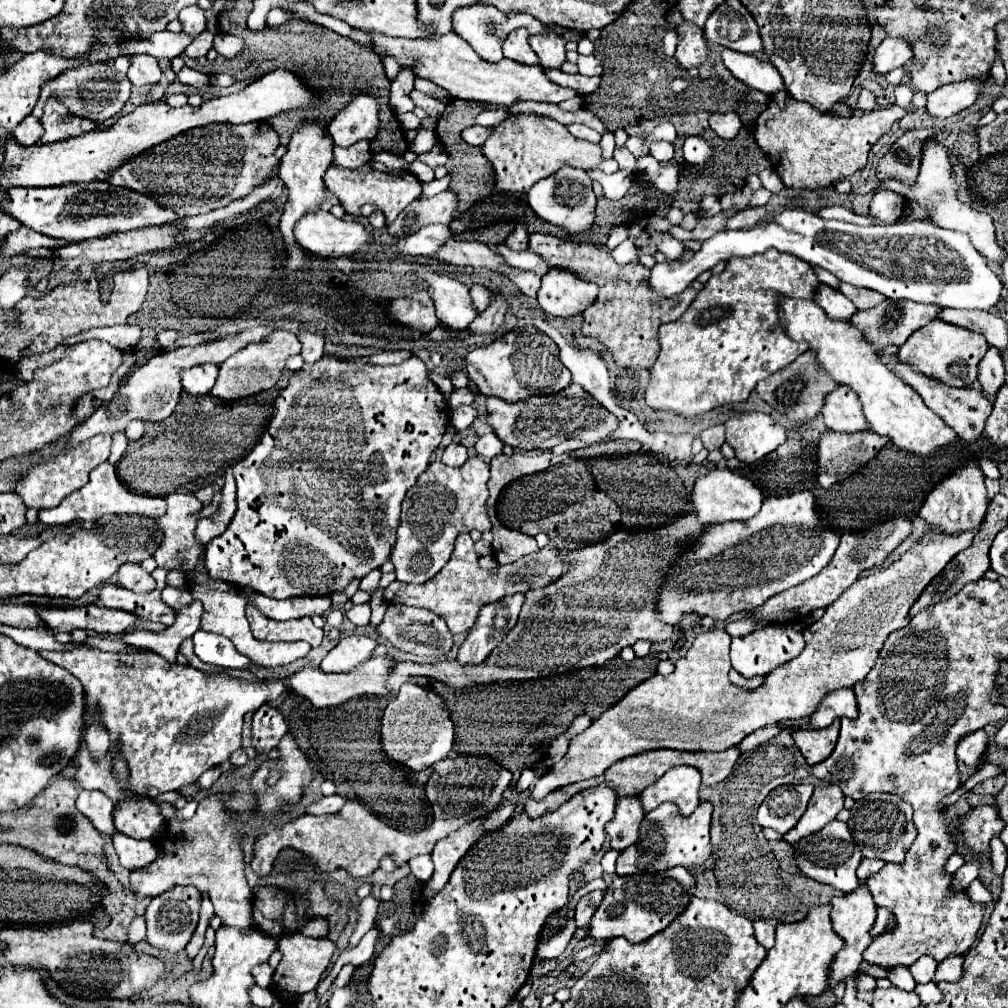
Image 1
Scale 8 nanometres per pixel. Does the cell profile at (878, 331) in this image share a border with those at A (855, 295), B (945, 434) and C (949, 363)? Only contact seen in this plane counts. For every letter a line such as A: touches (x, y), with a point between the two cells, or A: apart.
A: touches (870, 307)
B: touches (865, 337)
C: touches (914, 331)

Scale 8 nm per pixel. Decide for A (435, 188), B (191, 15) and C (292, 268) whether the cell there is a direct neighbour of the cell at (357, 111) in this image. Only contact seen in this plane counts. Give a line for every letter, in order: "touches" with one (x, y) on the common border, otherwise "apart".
A: apart
B: apart
C: touches (330, 136)

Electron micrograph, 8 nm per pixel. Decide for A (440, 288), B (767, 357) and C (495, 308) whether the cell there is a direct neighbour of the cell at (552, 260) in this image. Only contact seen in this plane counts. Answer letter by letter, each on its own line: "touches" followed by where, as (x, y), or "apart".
A: apart
B: touches (672, 321)
C: apart

